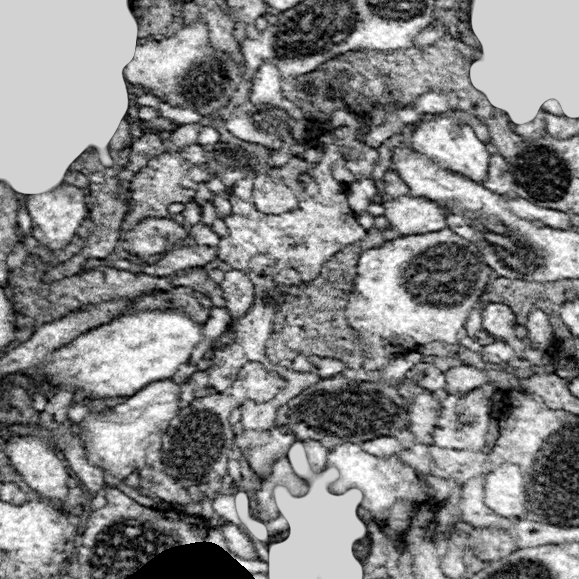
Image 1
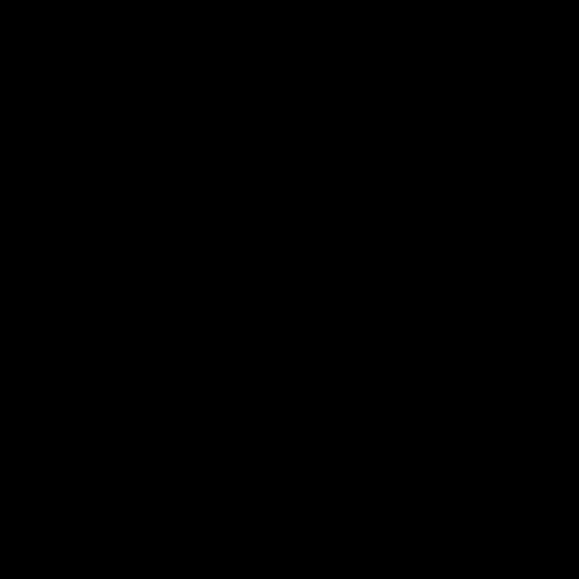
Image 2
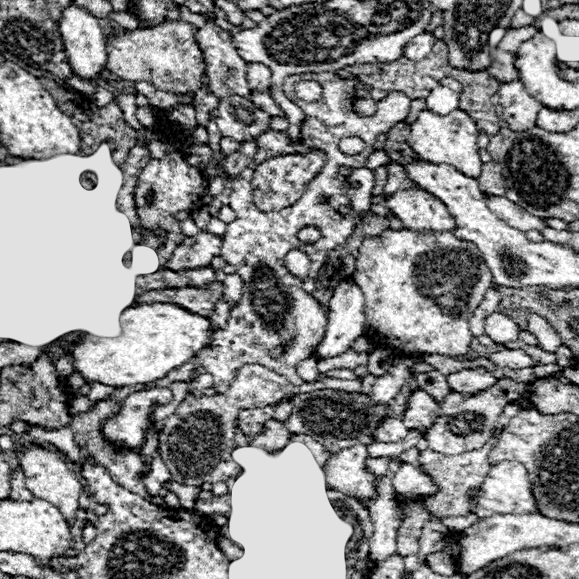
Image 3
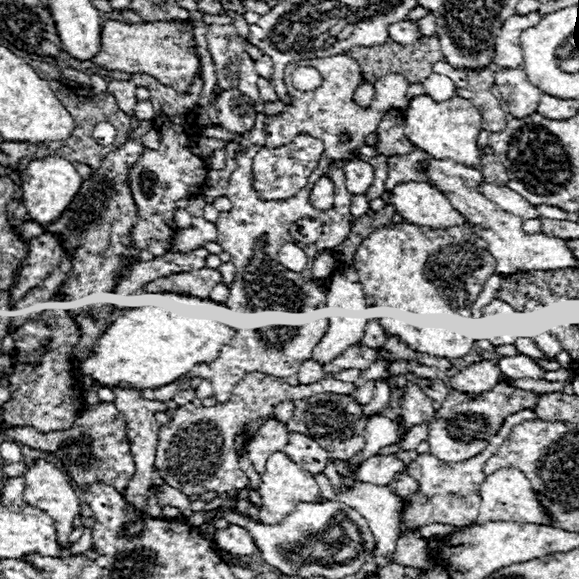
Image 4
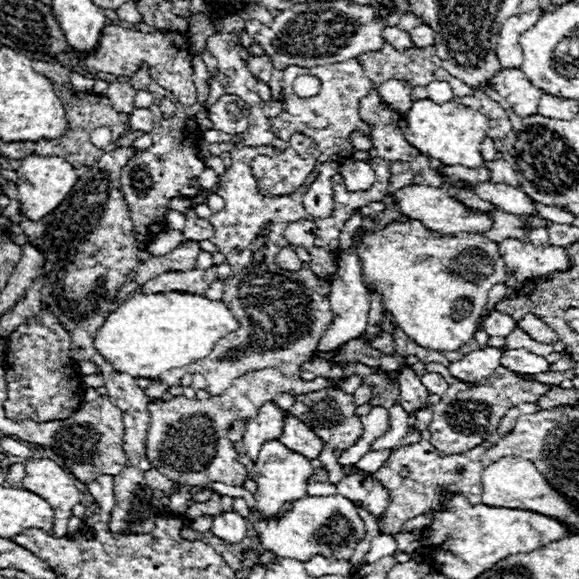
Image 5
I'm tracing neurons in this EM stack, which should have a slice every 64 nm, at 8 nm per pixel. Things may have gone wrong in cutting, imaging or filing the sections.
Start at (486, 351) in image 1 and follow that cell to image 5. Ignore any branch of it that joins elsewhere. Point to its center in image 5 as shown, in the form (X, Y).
(522, 362)

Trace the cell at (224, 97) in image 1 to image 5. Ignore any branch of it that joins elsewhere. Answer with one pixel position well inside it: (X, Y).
(120, 52)

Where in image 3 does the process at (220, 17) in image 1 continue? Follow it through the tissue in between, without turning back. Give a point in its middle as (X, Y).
(226, 70)

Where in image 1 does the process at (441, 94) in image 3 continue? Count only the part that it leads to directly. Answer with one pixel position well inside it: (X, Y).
(431, 104)

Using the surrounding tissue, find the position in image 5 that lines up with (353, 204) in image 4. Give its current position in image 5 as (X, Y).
(350, 208)

